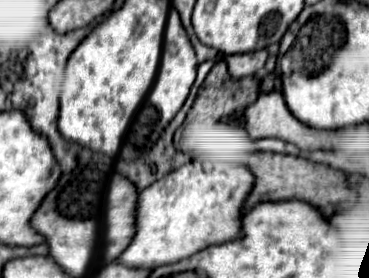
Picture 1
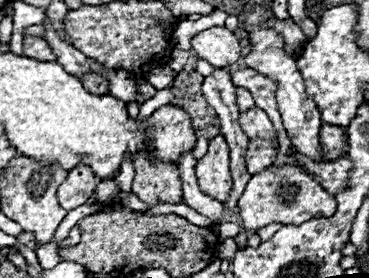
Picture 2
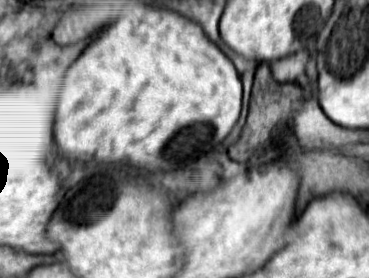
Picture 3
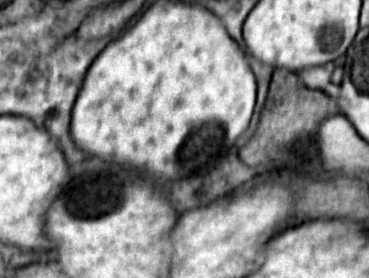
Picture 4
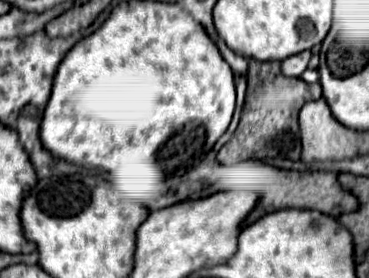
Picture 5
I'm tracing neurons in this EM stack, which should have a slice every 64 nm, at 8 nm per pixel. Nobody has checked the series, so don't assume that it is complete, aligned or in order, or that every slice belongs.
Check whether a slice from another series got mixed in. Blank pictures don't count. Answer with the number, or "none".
2

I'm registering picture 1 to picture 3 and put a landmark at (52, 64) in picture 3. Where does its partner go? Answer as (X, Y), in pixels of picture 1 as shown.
(52, 55)

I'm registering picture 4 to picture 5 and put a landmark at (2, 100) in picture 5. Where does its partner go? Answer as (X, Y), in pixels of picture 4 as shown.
(27, 104)

